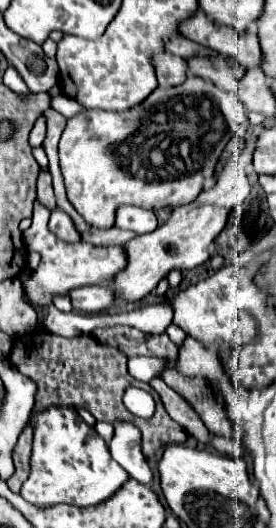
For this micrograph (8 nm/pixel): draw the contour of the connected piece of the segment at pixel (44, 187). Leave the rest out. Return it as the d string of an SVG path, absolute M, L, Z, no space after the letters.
M41 169L39 179L37 179L37 199L41 199L41 203L49 209L55 209L55 195L53 195L53 187L51 187L51 175L47 169Z

